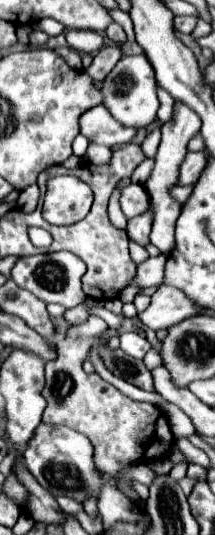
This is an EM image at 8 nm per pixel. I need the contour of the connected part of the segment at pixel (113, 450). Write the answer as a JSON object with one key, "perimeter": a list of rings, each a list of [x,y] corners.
{"perimeter":[[[91,316],[85,324],[75,330],[67,330],[65,336],[57,342],[57,358],[49,360],[45,366],[45,388],[43,396],[47,400],[47,408],[43,412],[43,422],[69,426],[81,434],[85,434],[95,450],[95,466],[101,472],[117,476],[119,470],[133,462],[145,462],[147,458],[161,458],[173,444],[171,428],[157,410],[157,406],[147,402],[135,402],[105,382],[99,374],[83,372],[83,362],[87,360],[87,352],[97,336],[107,330],[105,320],[99,316]]]}

